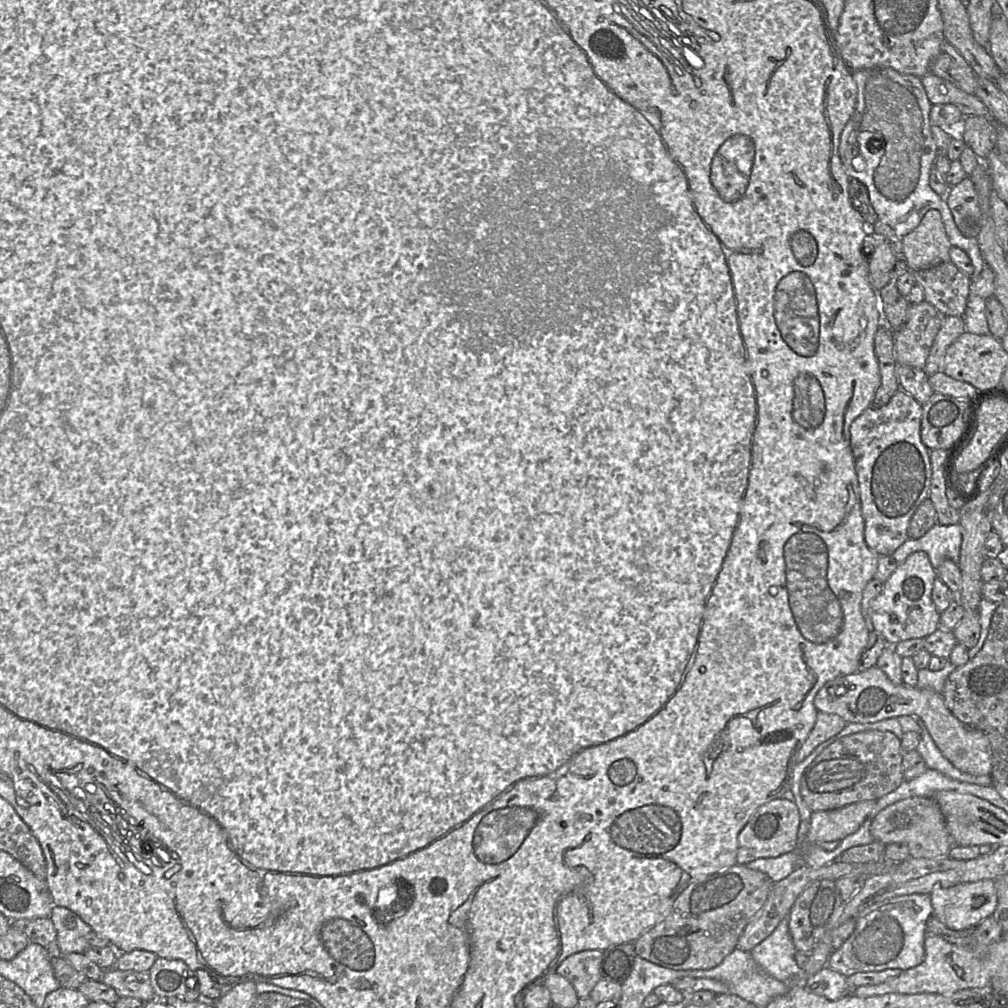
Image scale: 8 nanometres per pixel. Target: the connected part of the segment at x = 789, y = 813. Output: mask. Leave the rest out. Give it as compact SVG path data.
M787 798L775 799L760 806L738 836L737 863L745 865L760 858L774 858L798 850L799 809Z

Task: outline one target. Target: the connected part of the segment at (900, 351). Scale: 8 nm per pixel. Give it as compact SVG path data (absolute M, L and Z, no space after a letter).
M926 301L910 305L904 325L893 330L896 363L924 369L935 337L946 317Z

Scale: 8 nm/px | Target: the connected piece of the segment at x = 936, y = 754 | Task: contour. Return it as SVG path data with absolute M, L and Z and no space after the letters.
M914 717L921 728L921 739L917 751L921 754L928 768L936 770L958 781L973 783L982 786L992 786L992 776L973 775L956 768L941 752L925 723L920 717Z

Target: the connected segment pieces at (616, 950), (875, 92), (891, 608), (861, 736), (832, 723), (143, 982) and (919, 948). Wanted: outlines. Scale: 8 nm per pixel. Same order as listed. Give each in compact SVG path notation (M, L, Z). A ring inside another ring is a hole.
M633 943L611 946L603 951L601 962L603 979L622 984L630 975L636 956Z
M892 68L858 70L852 72L852 77L857 87L856 107L841 133L838 147L847 175L865 185L878 220L889 225L900 239L916 228L928 211L938 210L951 246L965 251L973 264L974 272L970 276L973 282L986 265L978 239L961 234L945 197L938 195L929 185L930 172L938 155L931 132L930 111L933 105L927 97L922 79L915 75L901 74Z
M917 551L899 564L883 583L881 592L871 602L870 625L884 637L888 645L896 645L909 639L926 638L940 627L940 613L931 597L936 578L937 571L927 553Z
M870 730L845 736L826 747L804 770L800 793L813 813L876 801L904 780L900 738L890 731Z
M818 712L814 728L796 754L796 763L808 757L821 743L841 732L848 723L836 714Z
M112 967L103 971L101 982L114 988L119 997L133 997L144 1002L156 999L149 972L122 971Z
M929 894L898 896L863 910L856 917L854 931L833 951L827 967L847 978L861 972L906 971L919 965L925 955L926 921L932 912Z

